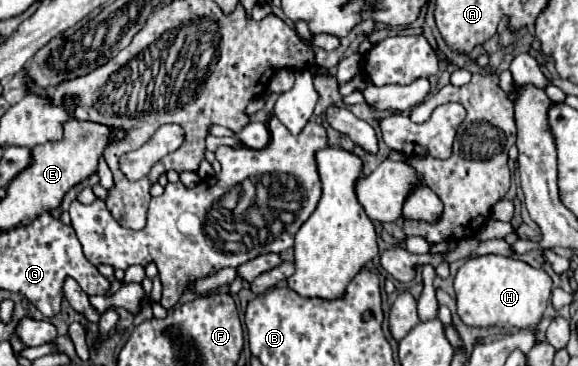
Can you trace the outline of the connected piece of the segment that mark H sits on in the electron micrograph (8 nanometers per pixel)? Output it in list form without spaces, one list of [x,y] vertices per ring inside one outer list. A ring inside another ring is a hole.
[[[475,256],[459,268],[455,276],[457,292],[457,312],[461,320],[469,326],[479,328],[535,328],[549,304],[551,278],[545,270],[533,268],[527,262],[509,256]]]

